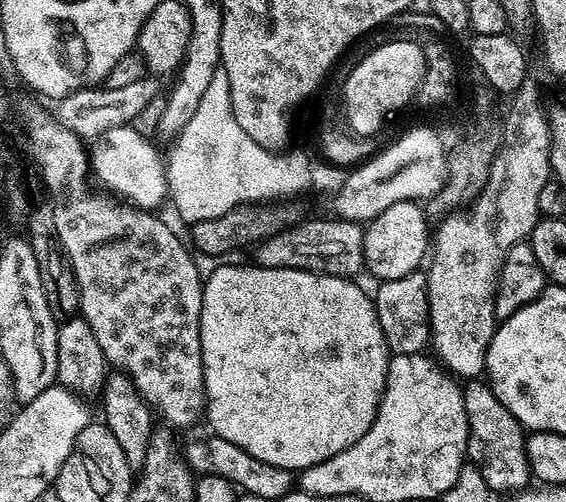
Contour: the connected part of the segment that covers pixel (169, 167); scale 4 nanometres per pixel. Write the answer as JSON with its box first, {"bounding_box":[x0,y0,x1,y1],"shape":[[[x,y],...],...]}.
{"bounding_box":[165,70,293,226],"shape":[[[223,70],[211,78],[191,122],[183,126],[170,148],[173,149],[169,156],[167,152],[165,166],[167,196],[189,226],[196,226],[207,218],[219,218],[241,204],[285,198],[293,184],[288,162],[259,146],[259,142],[235,122],[227,74]]]}

